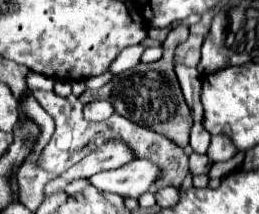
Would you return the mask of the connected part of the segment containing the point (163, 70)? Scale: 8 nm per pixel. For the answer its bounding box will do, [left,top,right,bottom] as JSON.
[99,26,193,148]

